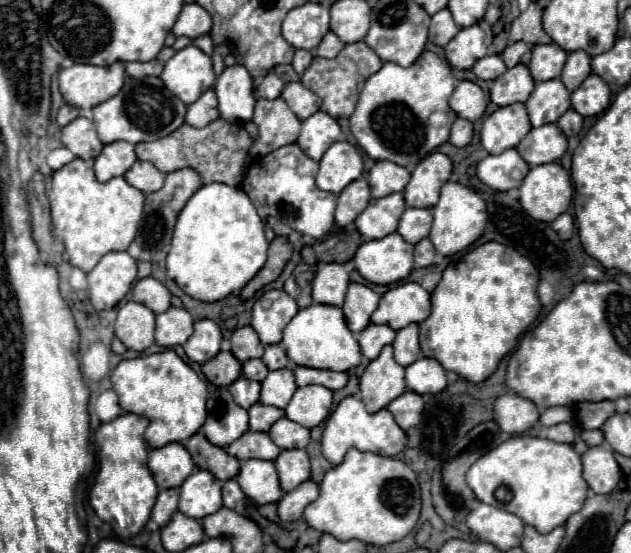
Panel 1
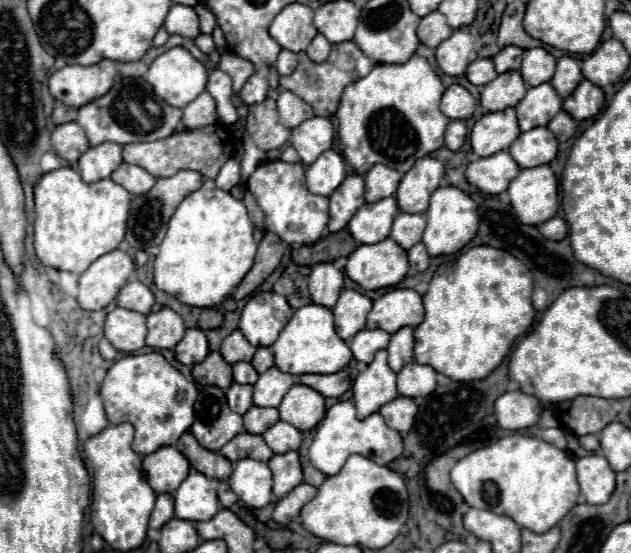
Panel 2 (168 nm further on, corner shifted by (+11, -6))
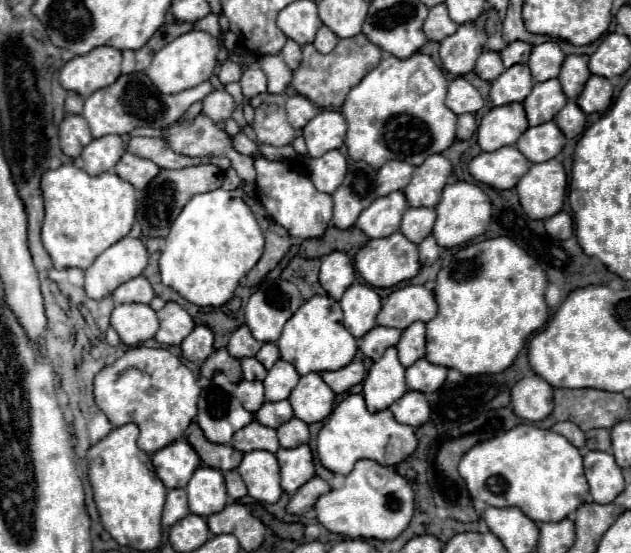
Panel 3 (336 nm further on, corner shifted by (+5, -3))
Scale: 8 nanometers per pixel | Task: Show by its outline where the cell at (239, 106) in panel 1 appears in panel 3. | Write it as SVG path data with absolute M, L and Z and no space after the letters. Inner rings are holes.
M226 59L222 65L220 65L220 71L218 71L218 79L220 83L232 83L232 81L240 81L242 77L242 67L230 59Z

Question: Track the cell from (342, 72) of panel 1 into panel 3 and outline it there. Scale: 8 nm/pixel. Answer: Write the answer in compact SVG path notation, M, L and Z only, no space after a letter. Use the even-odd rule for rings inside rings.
M358 33L350 39L340 39L338 45L334 47L334 51L322 55L314 49L314 45L304 45L304 59L300 63L300 67L294 71L292 77L292 87L304 95L306 99L310 99L316 107L340 107L342 101L346 99L346 93L358 85L358 81L362 81L362 77L366 73L370 73L370 69L378 67L380 55L382 51L378 49L378 45L374 45L364 33Z

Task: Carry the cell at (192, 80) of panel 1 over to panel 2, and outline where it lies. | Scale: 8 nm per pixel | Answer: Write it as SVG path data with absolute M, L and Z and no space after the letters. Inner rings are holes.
M176 46L152 62L144 80L152 84L154 94L160 100L174 108L184 108L204 92L208 70L186 48Z

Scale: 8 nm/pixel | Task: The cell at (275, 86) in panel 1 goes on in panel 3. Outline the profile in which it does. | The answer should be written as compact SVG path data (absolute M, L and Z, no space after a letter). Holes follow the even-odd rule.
M256 65L248 67L244 73L242 73L242 79L240 79L240 87L242 87L242 95L246 99L252 99L260 93L266 93L266 75L262 69L258 69Z

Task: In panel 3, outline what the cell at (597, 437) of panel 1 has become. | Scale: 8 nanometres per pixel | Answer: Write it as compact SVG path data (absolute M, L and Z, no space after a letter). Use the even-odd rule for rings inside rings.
M590 429L586 431L586 447L598 451L610 451L610 429Z

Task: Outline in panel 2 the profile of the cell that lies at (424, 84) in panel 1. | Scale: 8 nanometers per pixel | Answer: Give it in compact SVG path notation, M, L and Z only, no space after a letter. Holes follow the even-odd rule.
M414 54L404 64L376 64L374 70L352 82L336 112L342 156L358 170L368 172L374 164L408 172L418 158L428 156L444 144L448 118L440 112L444 86L428 60Z

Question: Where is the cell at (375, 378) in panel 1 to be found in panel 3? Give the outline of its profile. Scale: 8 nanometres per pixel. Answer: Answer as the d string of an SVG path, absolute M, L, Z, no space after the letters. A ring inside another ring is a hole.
M396 347L386 349L386 353L370 367L368 377L364 379L364 399L370 413L388 409L408 391L404 371L406 369L398 361Z

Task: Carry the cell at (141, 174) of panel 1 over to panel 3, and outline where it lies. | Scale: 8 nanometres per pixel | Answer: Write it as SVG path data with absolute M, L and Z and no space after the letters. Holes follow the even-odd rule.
M124 153L118 165L114 167L114 171L118 177L132 183L136 189L144 189L158 175L160 167L154 165L150 159L144 159L132 153Z

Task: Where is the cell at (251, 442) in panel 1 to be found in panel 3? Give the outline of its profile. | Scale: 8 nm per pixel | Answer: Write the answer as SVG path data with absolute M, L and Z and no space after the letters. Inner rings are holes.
M252 421L250 425L246 425L238 433L234 433L230 445L242 453L248 453L254 449L264 449L264 451L276 453L280 449L276 431L266 425L260 425L258 421Z

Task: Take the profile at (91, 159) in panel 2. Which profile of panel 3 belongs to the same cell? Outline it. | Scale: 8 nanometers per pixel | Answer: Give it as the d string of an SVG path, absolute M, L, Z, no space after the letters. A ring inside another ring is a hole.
M106 135L100 139L92 139L90 145L86 145L80 155L82 169L90 175L112 171L124 151L126 151L124 141L118 135Z

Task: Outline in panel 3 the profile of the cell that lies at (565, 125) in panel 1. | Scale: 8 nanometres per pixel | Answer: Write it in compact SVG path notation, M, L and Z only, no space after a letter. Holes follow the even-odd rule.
M568 101L560 109L560 113L554 117L554 121L556 121L556 125L562 129L562 133L568 139L574 139L574 137L578 137L584 131L586 115L582 113L582 109L578 109L578 105L574 101Z

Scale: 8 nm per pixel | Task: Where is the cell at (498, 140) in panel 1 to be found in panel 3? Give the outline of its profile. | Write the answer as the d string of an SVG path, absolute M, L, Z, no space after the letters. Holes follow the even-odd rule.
M522 103L494 107L478 125L478 145L482 151L496 151L504 145L514 145L526 129L528 119Z

